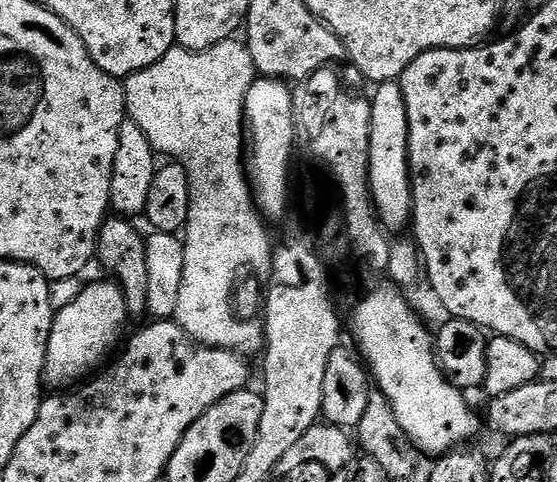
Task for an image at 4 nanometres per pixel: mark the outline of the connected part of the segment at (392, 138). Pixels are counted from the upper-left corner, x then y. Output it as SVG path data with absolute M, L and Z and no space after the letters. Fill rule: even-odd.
M398 82L380 83L374 88L375 95L371 99L371 198L375 200L375 210L379 212L379 220L388 232L396 233L403 226L412 222L411 217L411 153L409 149L409 117L405 107L403 90Z

